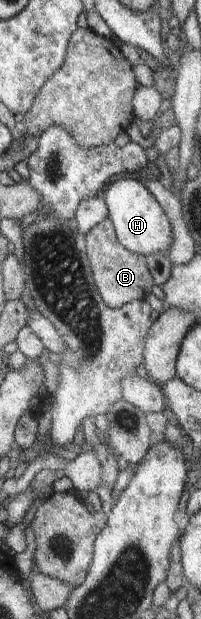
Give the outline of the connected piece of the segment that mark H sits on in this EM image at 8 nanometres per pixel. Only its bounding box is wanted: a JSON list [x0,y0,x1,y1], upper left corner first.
[102,176,172,258]

